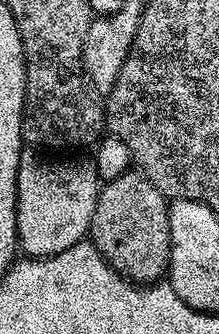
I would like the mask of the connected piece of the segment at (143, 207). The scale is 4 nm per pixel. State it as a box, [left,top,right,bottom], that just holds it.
[88,171,171,284]

